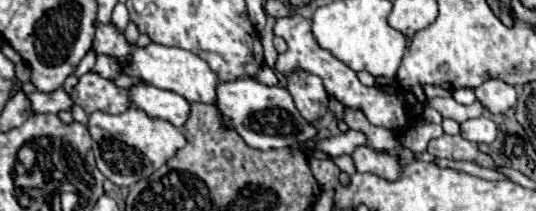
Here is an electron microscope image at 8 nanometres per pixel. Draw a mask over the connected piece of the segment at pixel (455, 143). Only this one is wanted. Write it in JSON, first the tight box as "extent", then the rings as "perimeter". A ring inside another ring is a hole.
{"extent":[428,136,496,170],"perimeter":[[[442,136],[438,140],[430,140],[428,152],[440,158],[452,158],[452,160],[470,160],[478,166],[496,170],[496,162],[482,150],[478,150],[474,144],[466,142],[460,136]]]}

